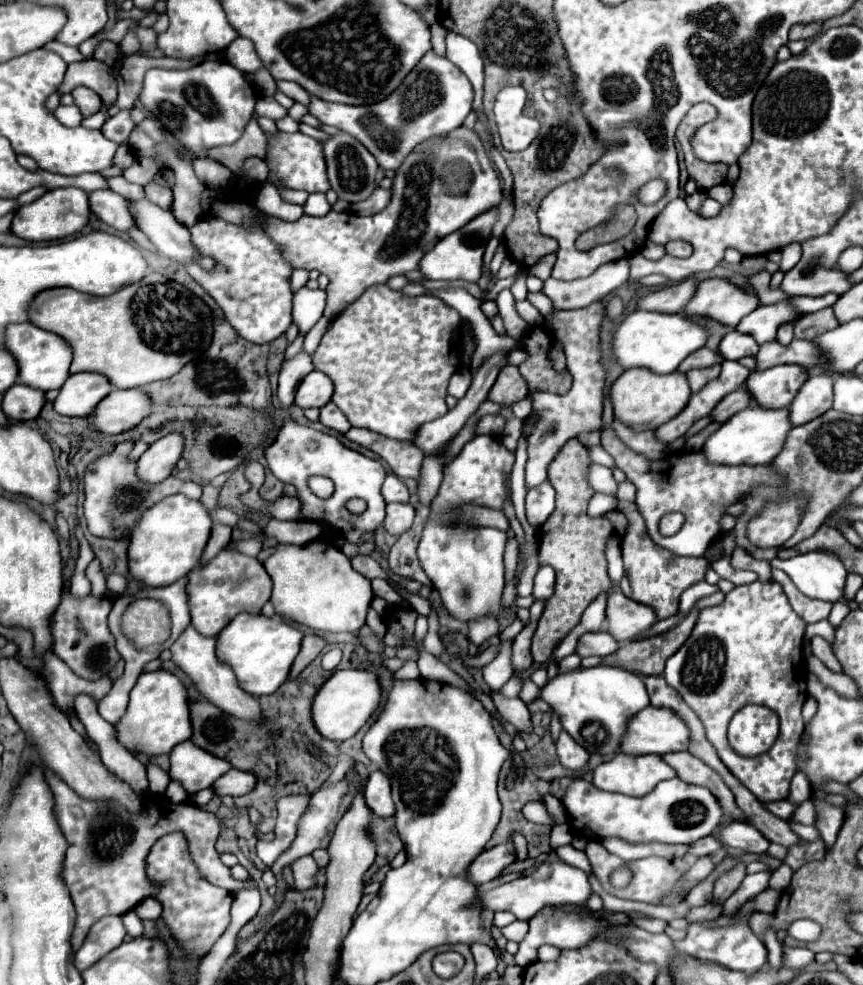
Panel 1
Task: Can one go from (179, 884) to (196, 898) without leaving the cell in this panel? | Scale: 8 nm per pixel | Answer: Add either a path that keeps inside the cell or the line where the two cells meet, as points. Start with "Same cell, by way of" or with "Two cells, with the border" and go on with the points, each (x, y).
Same cell, by way of (188, 893)

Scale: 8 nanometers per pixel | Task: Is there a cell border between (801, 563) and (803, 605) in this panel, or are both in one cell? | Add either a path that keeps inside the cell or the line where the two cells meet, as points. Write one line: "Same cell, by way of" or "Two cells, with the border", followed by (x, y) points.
Two cells, with the border (771, 567), (783, 570), (798, 587), (798, 590), (808, 596), (808, 598), (833, 603)

